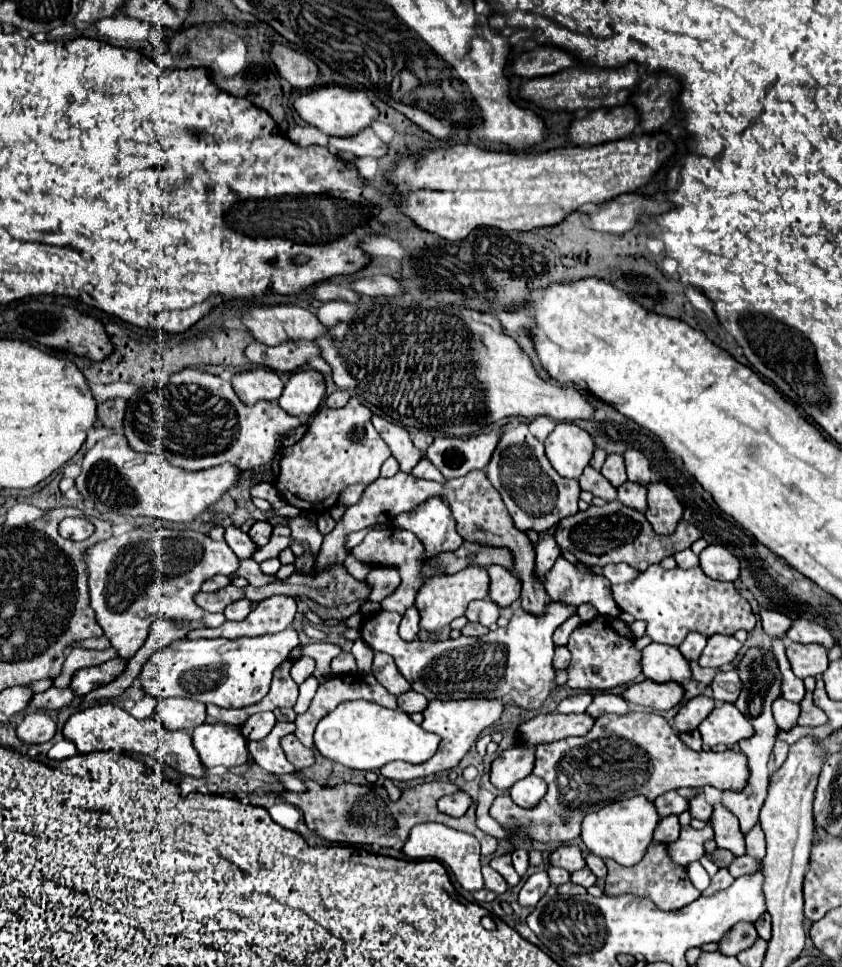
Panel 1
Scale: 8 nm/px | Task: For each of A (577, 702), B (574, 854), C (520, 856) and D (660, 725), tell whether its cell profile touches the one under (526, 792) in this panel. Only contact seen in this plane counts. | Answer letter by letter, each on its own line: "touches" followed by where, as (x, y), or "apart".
A: apart
B: apart
C: apart
D: touches (546, 787)

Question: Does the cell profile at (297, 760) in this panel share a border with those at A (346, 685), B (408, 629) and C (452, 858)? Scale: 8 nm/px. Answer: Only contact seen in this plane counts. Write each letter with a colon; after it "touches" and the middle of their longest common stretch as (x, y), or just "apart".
A: touches (301, 741)
B: apart
C: touches (449, 827)

